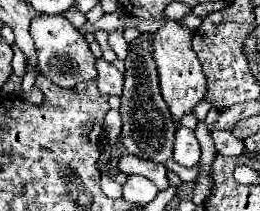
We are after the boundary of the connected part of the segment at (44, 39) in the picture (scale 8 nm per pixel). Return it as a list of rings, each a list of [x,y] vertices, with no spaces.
[[[35,16],[31,20],[31,36],[37,48],[37,68],[43,76],[47,76],[51,82],[55,82],[61,88],[73,88],[79,82],[95,80],[95,56],[89,50],[89,44],[85,42],[83,34],[75,30],[65,16]]]

